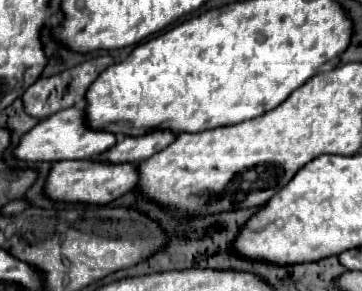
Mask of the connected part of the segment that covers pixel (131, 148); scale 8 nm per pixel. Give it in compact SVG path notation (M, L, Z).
M152 131L142 137L120 137L114 147L108 149L108 153L100 153L100 157L94 157L102 163L140 163L154 153L168 147L176 135L172 131Z

